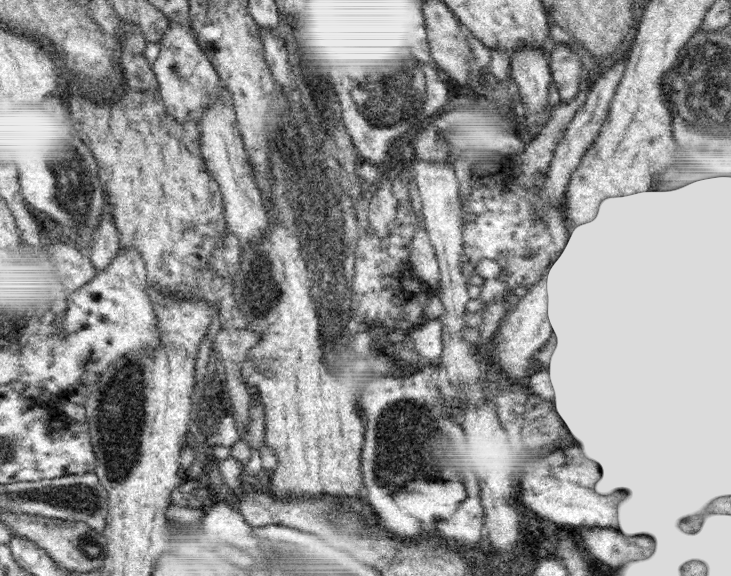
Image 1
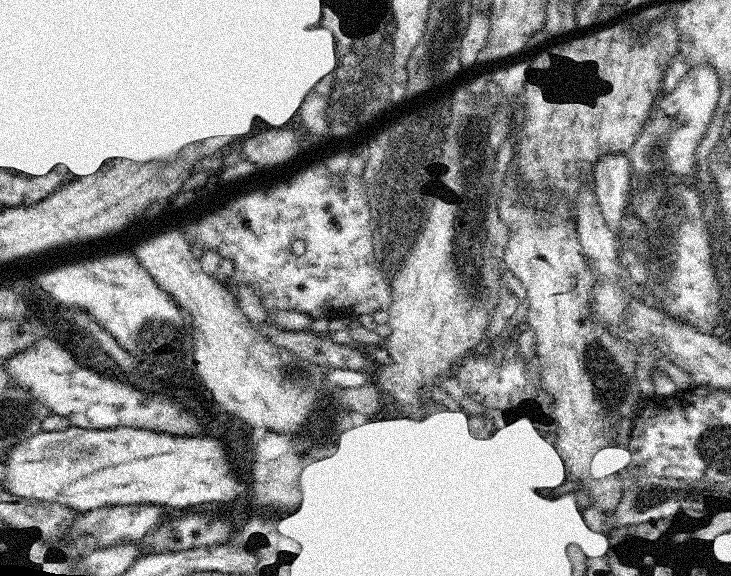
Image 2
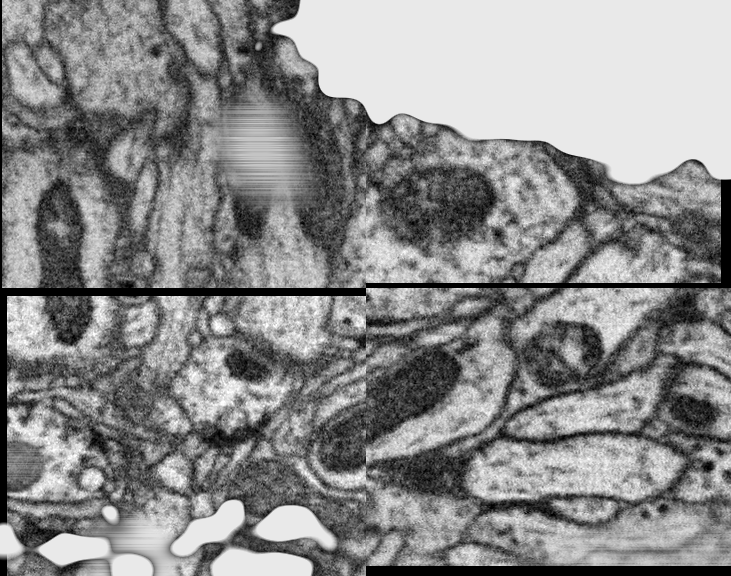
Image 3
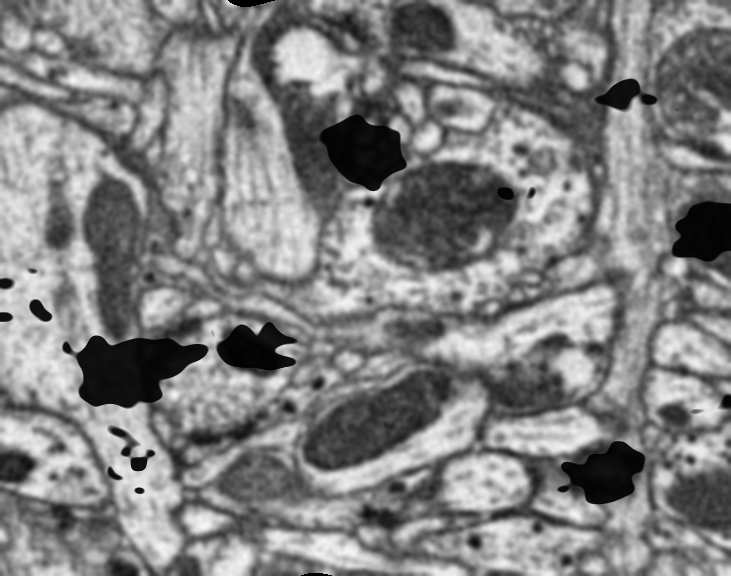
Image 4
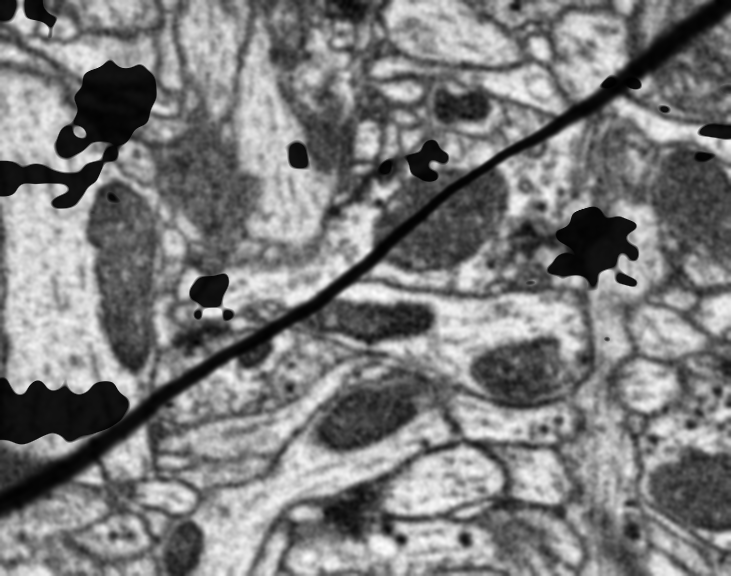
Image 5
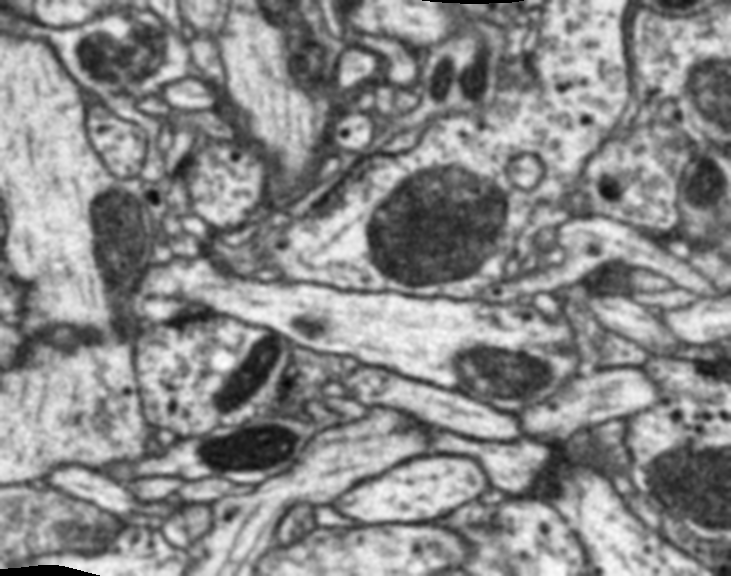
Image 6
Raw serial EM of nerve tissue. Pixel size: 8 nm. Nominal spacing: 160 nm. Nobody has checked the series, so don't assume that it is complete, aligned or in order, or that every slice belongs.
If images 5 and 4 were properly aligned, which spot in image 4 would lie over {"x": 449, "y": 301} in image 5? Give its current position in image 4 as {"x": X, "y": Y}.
{"x": 456, "y": 312}

